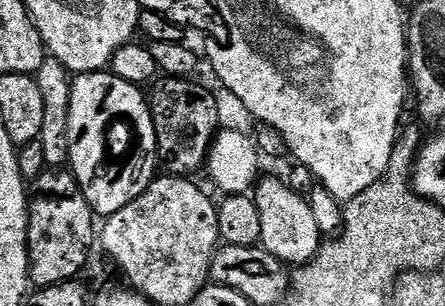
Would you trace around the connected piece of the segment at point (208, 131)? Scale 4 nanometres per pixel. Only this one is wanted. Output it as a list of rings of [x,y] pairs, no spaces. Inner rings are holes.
[[[161,78],[152,85],[148,97],[149,107],[153,109],[157,154],[162,165],[170,173],[188,177],[197,167],[209,159],[209,145],[218,131],[217,119],[221,112],[217,100],[201,84],[192,84],[189,78]]]

